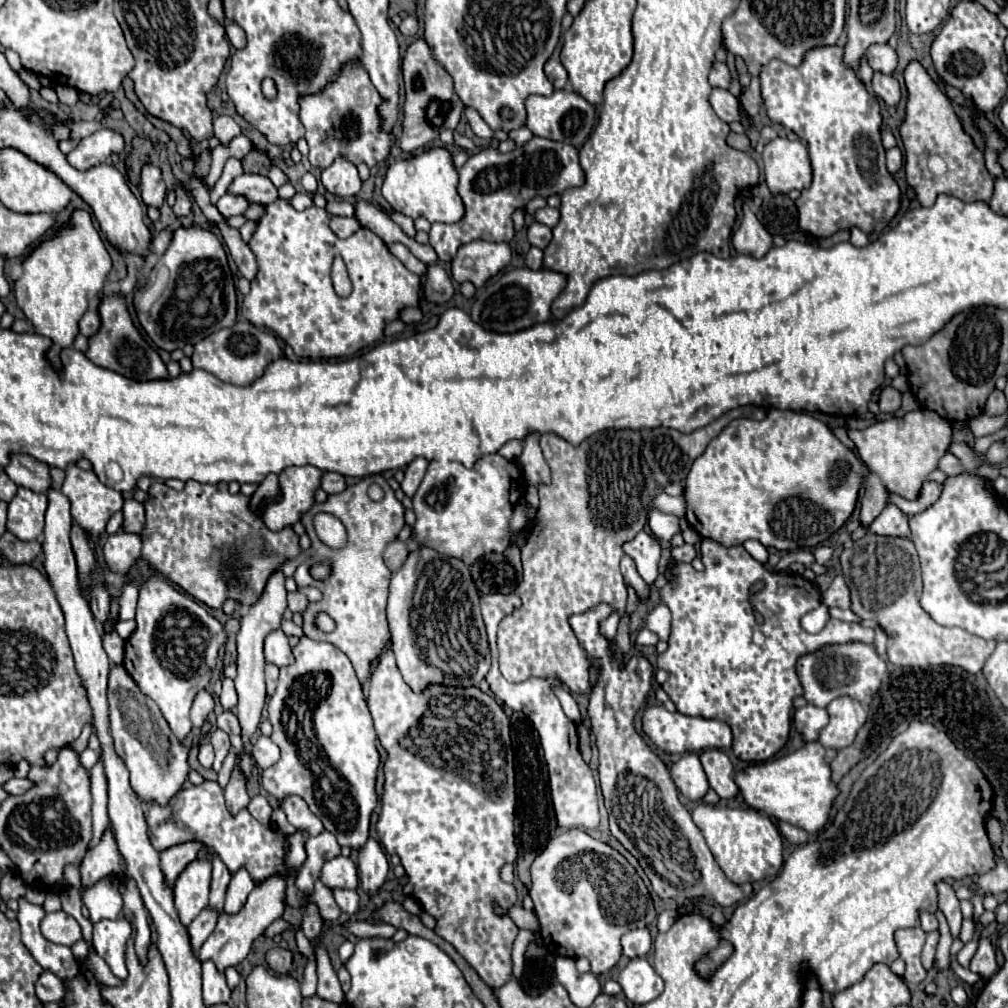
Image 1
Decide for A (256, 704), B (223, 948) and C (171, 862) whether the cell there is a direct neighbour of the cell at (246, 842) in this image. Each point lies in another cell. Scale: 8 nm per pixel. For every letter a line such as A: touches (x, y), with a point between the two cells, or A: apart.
A: apart
B: touches (285, 885)
C: touches (183, 843)

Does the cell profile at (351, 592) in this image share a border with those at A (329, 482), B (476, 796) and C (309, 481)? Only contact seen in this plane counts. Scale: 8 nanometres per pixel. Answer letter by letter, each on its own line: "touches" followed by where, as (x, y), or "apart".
A: touches (338, 492)
B: touches (374, 661)
C: touches (307, 511)

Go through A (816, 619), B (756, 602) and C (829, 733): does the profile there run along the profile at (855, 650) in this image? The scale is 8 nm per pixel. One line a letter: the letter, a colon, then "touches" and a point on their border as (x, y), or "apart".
A: apart
B: touches (817, 651)
C: touches (849, 696)

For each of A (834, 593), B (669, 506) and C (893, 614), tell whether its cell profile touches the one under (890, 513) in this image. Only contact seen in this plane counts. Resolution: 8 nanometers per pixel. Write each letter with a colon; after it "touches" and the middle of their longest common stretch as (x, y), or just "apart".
A: apart
B: apart
C: touches (887, 536)

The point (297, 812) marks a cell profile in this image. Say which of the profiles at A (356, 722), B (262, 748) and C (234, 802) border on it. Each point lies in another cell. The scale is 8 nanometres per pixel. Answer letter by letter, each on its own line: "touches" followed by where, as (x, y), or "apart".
A: touches (307, 806)
B: apart
C: apart

